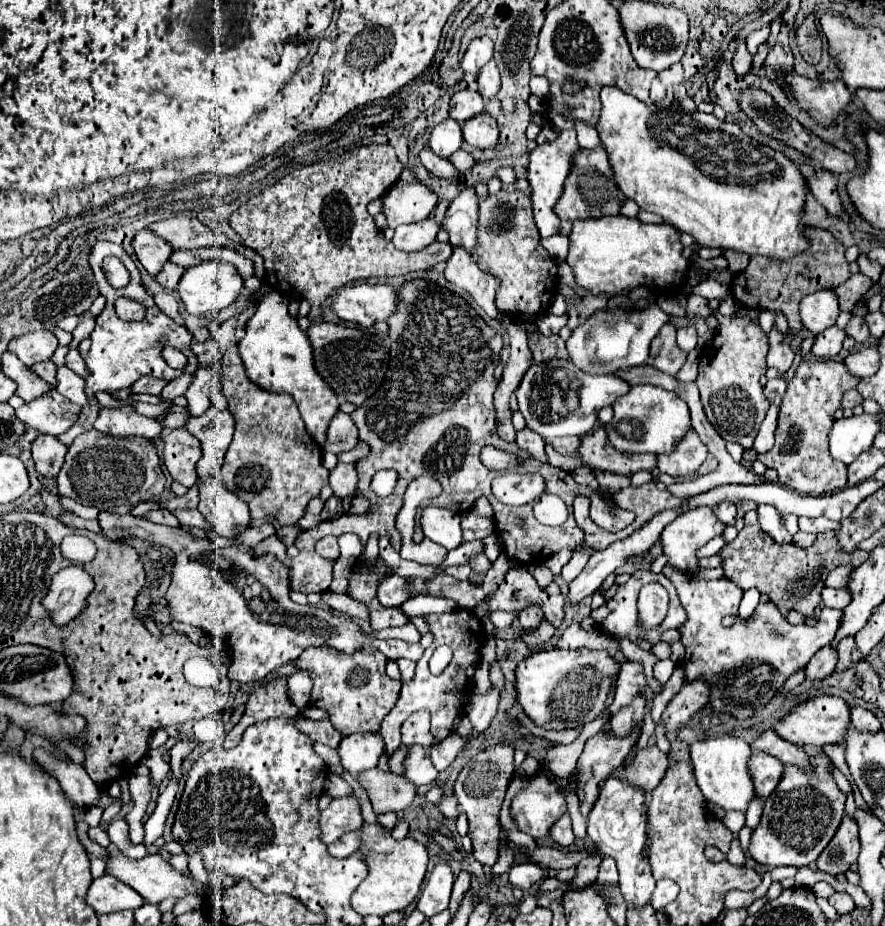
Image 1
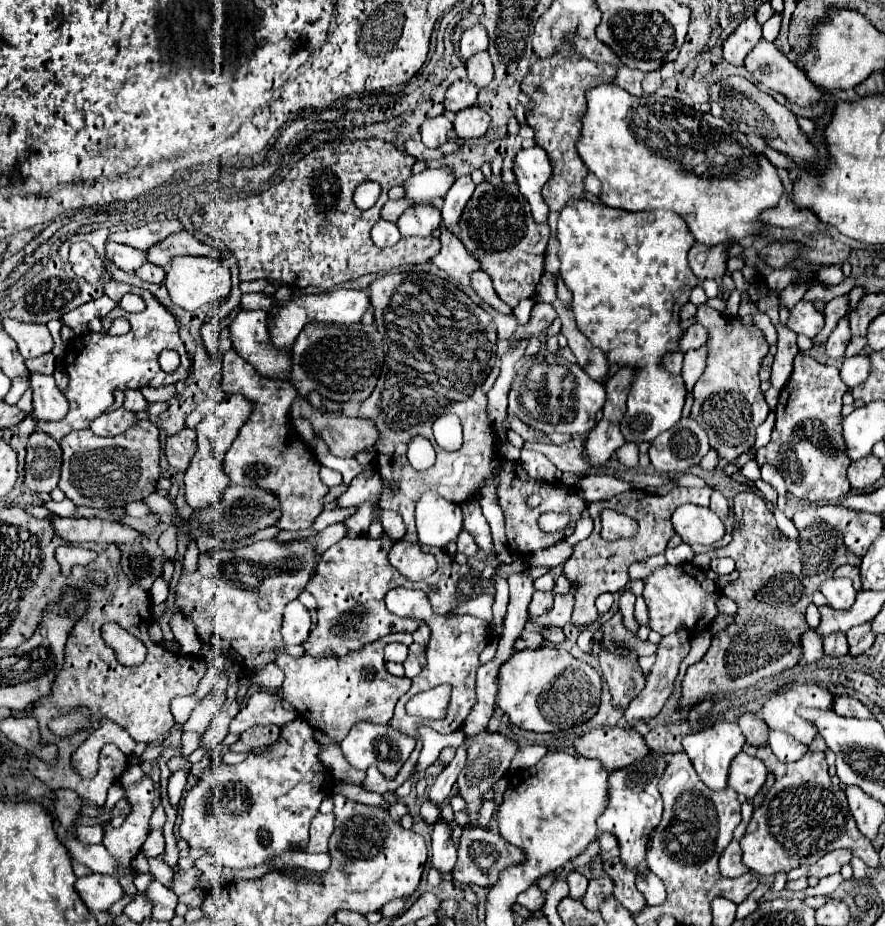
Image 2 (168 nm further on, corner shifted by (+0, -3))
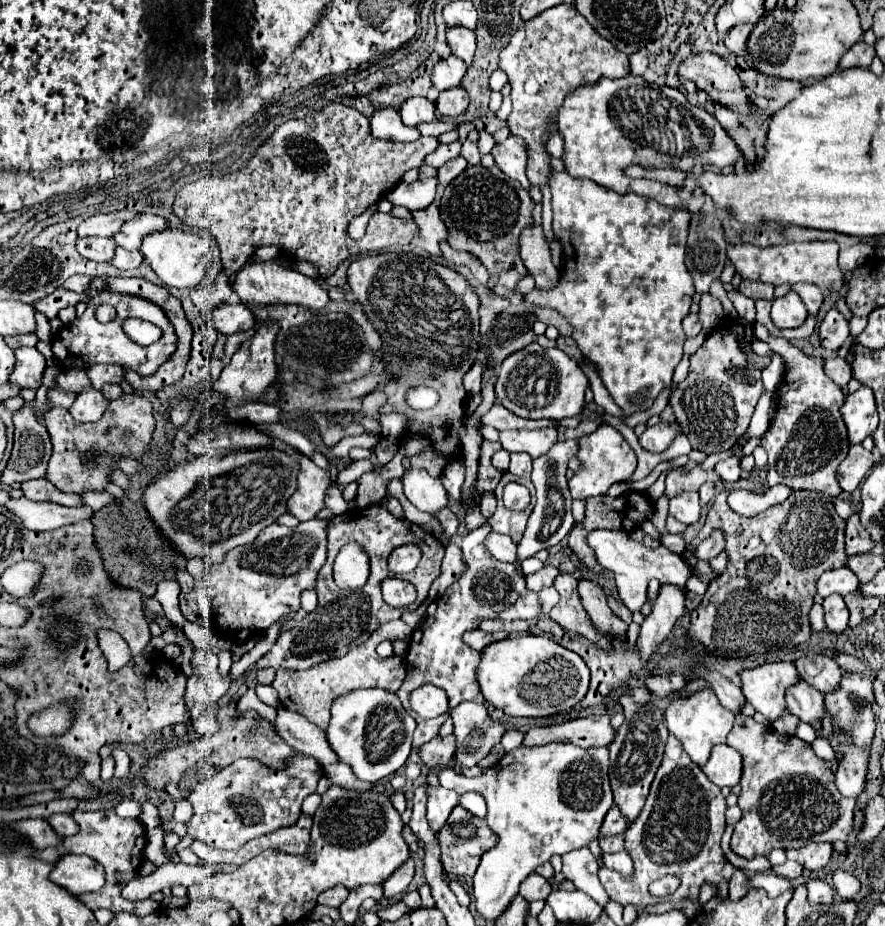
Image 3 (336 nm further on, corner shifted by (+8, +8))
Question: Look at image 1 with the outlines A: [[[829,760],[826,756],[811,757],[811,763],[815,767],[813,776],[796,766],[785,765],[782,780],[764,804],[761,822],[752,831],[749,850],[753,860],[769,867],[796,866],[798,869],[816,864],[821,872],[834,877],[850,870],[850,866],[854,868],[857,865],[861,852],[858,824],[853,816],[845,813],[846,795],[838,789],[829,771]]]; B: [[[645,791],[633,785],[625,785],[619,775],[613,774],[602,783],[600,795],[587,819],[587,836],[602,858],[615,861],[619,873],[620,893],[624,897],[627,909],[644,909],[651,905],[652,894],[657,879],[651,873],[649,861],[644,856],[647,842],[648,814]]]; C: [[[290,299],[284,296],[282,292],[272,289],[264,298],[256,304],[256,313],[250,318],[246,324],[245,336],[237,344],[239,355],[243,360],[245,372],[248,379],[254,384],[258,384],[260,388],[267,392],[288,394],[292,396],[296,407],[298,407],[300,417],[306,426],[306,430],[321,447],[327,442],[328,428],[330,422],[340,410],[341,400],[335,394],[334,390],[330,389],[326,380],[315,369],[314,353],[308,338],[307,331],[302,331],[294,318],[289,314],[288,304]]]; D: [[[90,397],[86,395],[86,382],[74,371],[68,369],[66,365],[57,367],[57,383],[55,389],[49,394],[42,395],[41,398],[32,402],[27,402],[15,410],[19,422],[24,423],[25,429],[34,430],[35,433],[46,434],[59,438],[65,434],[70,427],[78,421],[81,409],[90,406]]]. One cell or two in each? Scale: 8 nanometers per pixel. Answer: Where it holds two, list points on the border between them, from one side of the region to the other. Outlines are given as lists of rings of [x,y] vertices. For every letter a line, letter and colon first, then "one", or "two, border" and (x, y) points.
A: two, border (844, 812), (833, 835), (817, 856), (816, 863)
B: one
C: one
D: two, border (56, 388), (61, 395), (64, 395), (81, 408)

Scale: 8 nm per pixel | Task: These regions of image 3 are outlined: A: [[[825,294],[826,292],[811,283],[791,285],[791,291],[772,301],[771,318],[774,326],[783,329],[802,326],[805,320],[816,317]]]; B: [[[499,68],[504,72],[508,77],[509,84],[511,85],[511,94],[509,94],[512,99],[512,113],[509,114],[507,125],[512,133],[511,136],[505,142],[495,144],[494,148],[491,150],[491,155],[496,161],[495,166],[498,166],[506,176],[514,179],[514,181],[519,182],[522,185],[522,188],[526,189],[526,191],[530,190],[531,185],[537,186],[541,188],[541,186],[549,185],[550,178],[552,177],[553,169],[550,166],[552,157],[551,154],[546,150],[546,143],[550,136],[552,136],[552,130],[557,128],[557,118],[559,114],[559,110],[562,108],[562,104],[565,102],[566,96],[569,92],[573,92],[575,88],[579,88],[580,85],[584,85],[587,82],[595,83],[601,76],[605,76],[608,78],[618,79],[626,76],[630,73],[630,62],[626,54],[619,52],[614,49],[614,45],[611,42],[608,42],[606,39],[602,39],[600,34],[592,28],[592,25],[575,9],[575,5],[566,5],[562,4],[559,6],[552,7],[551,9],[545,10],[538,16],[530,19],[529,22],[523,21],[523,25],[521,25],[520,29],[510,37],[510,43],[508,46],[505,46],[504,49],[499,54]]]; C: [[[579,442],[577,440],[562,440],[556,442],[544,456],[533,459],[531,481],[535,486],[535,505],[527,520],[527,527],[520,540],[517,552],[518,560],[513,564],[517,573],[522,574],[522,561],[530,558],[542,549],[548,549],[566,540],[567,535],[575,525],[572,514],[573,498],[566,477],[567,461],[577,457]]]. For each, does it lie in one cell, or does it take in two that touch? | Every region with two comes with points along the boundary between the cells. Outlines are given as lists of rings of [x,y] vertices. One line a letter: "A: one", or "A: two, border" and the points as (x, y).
A: two, border (791, 291), (803, 301), (810, 317)
B: two, border (512, 135), (518, 135), (525, 142), (527, 148), (525, 174), (530, 185)
C: one

